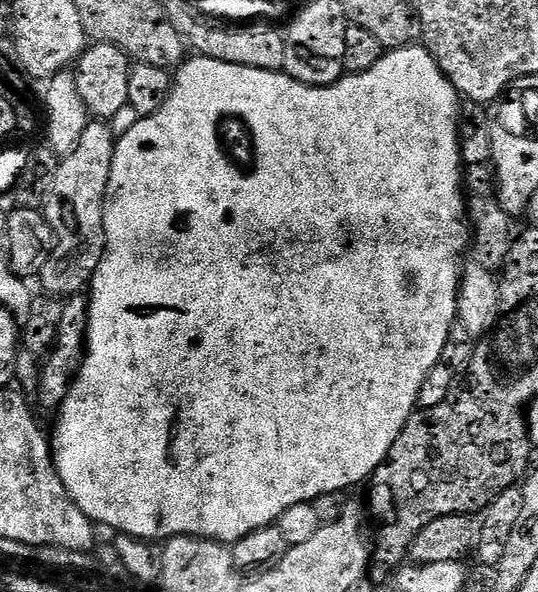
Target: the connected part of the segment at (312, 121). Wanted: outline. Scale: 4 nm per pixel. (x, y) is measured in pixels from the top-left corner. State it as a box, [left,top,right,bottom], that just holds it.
[50,46,473,546]

